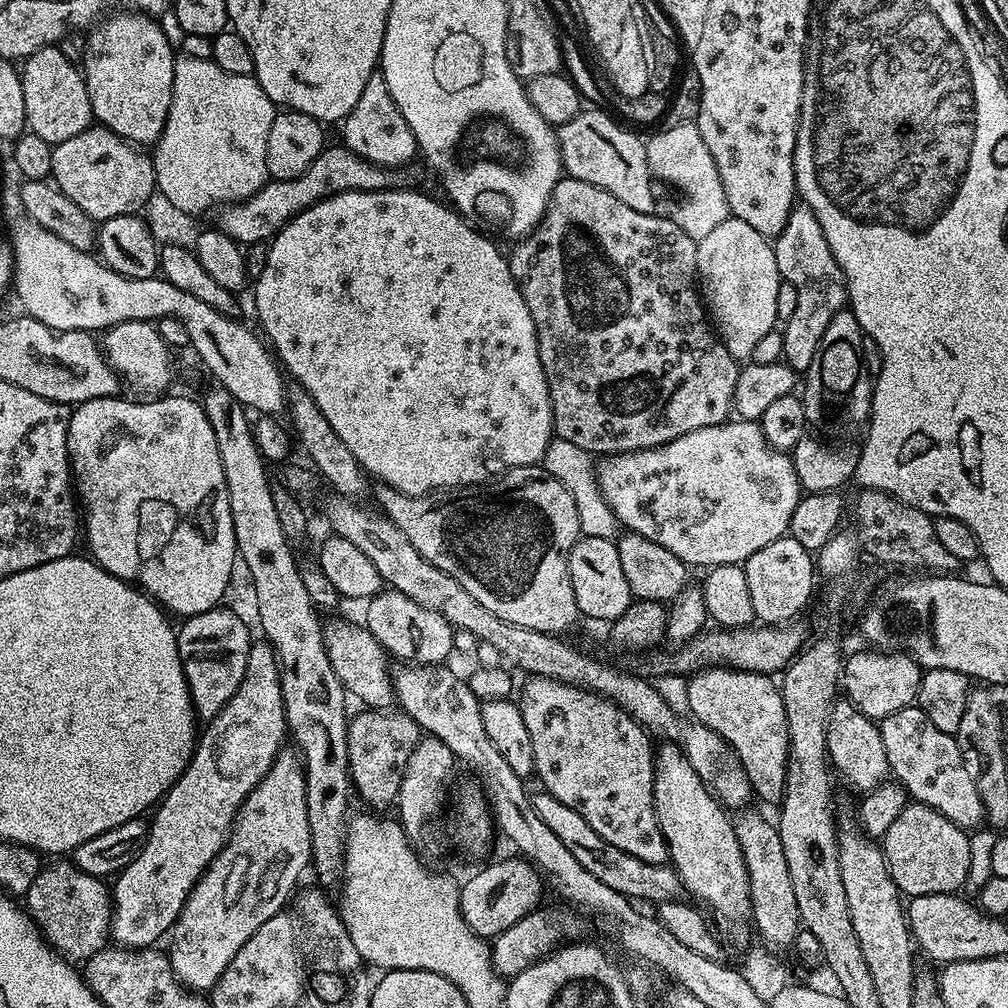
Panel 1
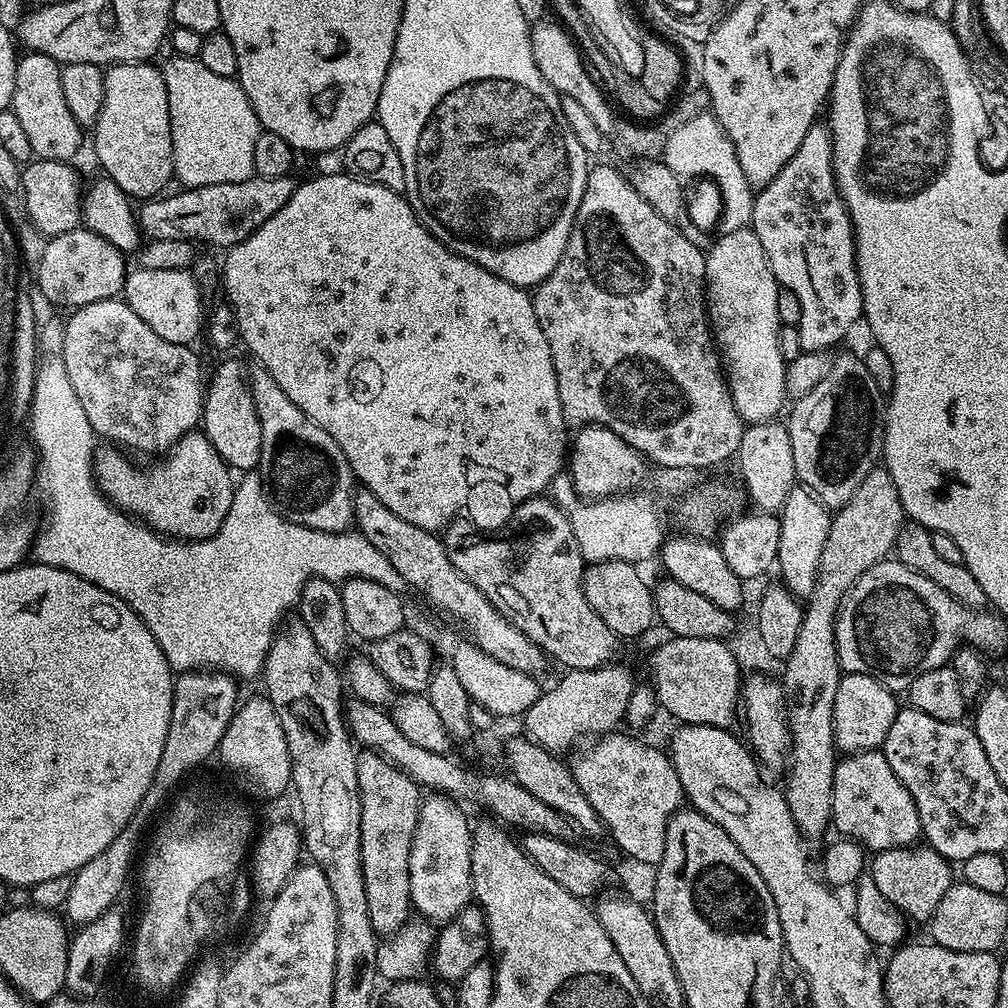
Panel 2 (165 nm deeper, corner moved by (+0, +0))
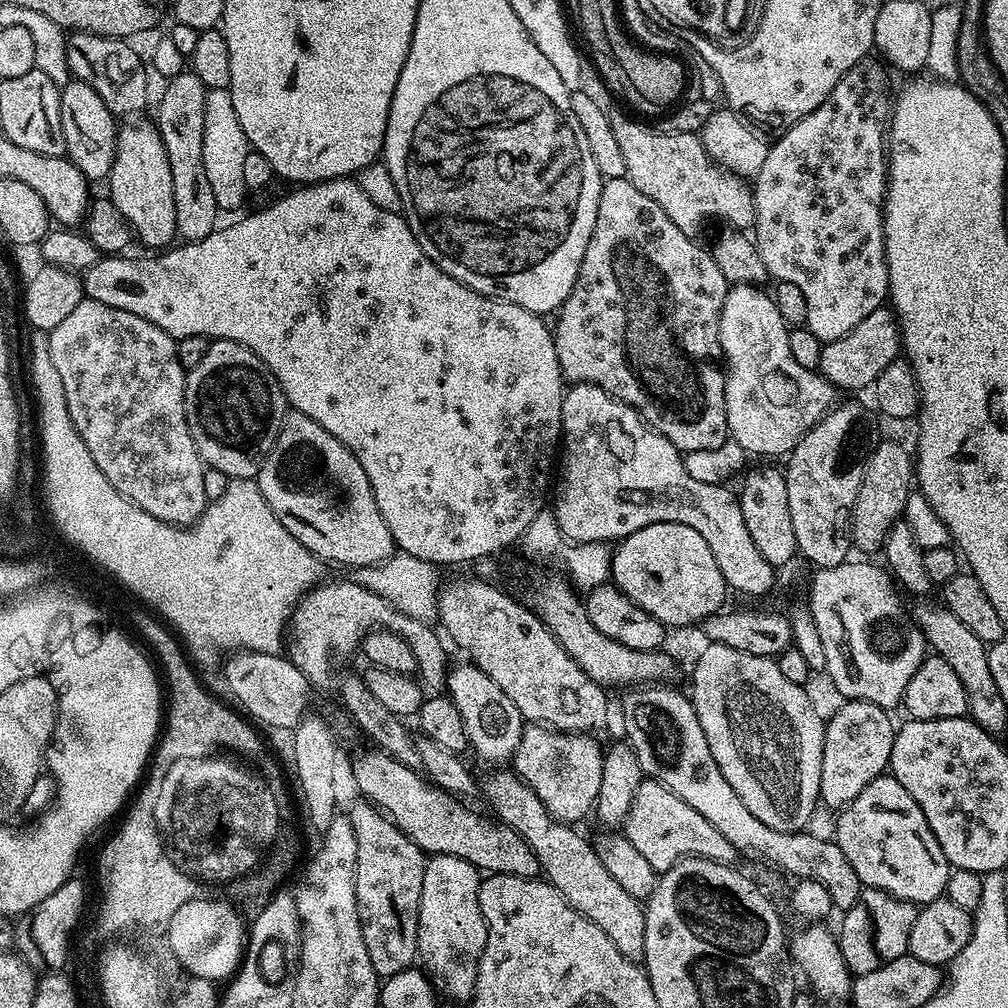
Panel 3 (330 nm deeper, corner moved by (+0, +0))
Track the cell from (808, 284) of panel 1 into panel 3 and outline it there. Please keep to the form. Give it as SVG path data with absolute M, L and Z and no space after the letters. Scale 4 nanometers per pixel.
M869 54L859 60L840 79L838 86L834 86L834 90L826 98L826 102L822 102L822 106L818 106L818 110L806 114L806 118L783 129L777 135L780 137L777 138L776 144L774 140L774 143L769 147L766 162L762 162L762 170L758 170L754 183L751 185L752 205L756 207L754 241L757 252L761 255L762 262L765 263L768 275L773 281L790 282L794 286L798 286L798 290L802 290L802 295L806 297L806 326L814 334L814 338L818 338L822 342L837 340L850 334L850 330L854 330L854 326L858 326L858 322L862 322L862 318L866 318L866 314L874 314L874 310L878 310L889 299L888 264L884 253L884 195L888 189L886 137L890 127L894 100L890 92L888 96L887 71L889 72L889 69L875 55Z

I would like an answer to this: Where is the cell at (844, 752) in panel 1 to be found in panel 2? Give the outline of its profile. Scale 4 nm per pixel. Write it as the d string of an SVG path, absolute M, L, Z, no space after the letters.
M880 750L853 752L837 763L832 783L832 824L840 831L837 833L841 837L863 844L872 854L891 848L907 848L915 845L922 836L914 798L910 798L910 790L906 790L906 786L898 782L898 774L890 770L890 762L886 762L884 753Z

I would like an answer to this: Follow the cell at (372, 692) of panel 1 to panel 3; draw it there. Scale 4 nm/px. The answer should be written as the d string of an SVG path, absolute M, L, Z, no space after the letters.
M496 770L493 776L482 780L482 796L493 808L495 819L501 824L510 826L534 850L540 863L543 879L554 885L566 898L566 902L578 914L582 914L594 926L598 926L618 946L618 950L627 960L643 961L644 958L644 908L641 901L636 900L614 878L610 878L610 870L602 866L602 858L598 858L595 847L588 844L575 831L575 827L562 824L552 817L542 806L542 802L530 786L524 783L515 771Z

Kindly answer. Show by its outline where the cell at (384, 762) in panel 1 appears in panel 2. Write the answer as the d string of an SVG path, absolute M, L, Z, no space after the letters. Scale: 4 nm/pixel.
M371 750L357 755L356 773L360 791L360 857L370 922L381 937L397 932L410 919L410 846L422 803L421 785L400 767Z

